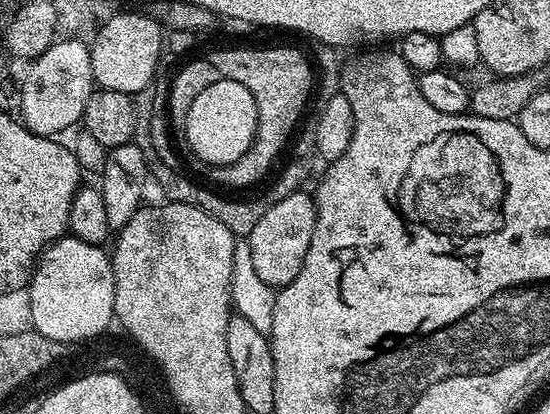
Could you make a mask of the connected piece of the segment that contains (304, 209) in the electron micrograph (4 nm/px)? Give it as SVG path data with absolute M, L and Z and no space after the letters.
M305 189L291 191L270 202L267 213L259 217L259 225L255 225L255 229L251 229L247 237L255 273L259 273L259 277L274 289L291 285L291 281L299 277L299 269L303 269L307 249L311 249L311 233L315 233L317 205L314 196L307 192Z

